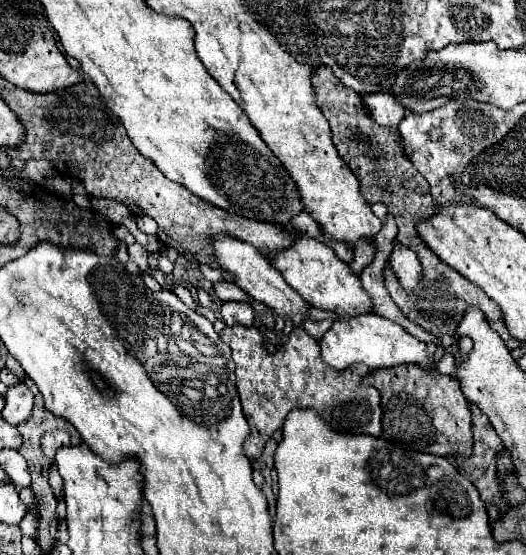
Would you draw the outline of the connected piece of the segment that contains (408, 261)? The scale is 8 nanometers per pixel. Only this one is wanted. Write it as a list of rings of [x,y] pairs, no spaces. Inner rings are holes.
[[[395,243],[393,251],[391,251],[391,259],[389,259],[393,271],[399,277],[399,283],[405,289],[413,289],[417,287],[419,279],[421,279],[421,269],[419,269],[419,259],[413,251],[409,251],[407,247]]]

